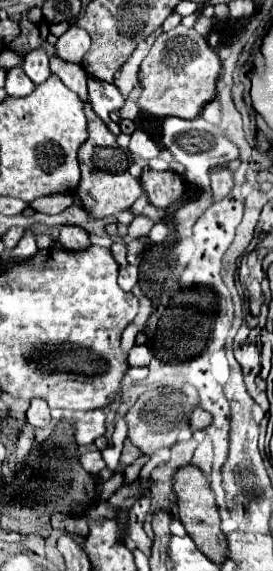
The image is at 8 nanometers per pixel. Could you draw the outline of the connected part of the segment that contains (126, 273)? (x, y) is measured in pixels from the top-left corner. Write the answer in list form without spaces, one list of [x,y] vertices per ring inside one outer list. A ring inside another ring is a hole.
[[[127,265],[121,267],[119,271],[119,287],[123,287],[123,291],[131,291],[139,281],[139,267],[135,265]]]

